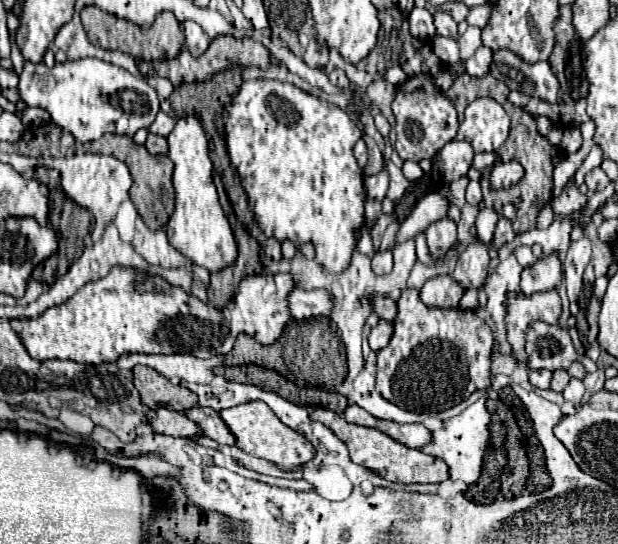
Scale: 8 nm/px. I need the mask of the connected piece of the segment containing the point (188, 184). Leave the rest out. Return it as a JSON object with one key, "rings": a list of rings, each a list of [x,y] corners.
{"rings":[[[185,116],[177,120],[177,126],[167,136],[167,140],[169,140],[169,158],[175,164],[173,186],[177,194],[175,212],[169,224],[165,226],[169,244],[175,250],[179,250],[185,258],[189,258],[193,264],[209,272],[219,272],[235,262],[237,244],[213,184],[213,164],[209,158],[209,142],[205,130],[195,116]]]}

